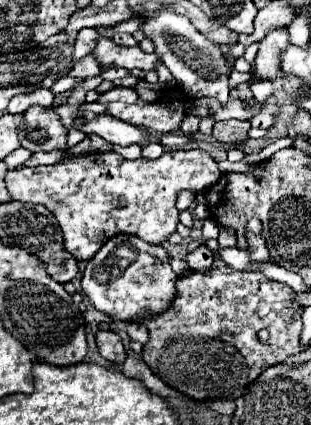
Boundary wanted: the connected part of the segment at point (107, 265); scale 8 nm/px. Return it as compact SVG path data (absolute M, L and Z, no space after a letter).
M115 236L85 264L81 278L83 292L89 296L93 306L117 320L131 322L143 310L151 316L163 312L173 300L173 288L177 274L171 270L169 256L163 246L147 244L135 236Z

